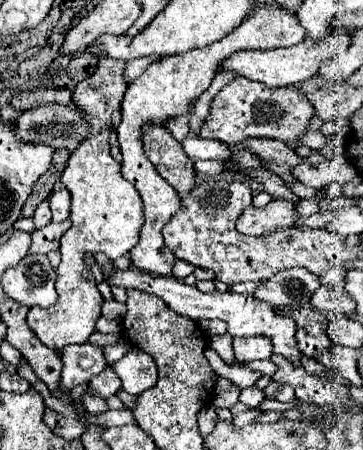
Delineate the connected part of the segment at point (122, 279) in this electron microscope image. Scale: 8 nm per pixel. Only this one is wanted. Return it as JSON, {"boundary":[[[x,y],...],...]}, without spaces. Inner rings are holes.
{"boundary":[[[130,268],[126,272],[116,270],[110,276],[110,286],[122,286],[122,288],[138,288],[150,294],[160,296],[174,312],[192,318],[192,320],[202,320],[202,318],[220,318],[228,324],[228,334],[230,336],[270,336],[272,340],[272,348],[274,354],[284,356],[286,360],[290,360],[292,364],[300,364],[302,352],[298,348],[296,342],[296,322],[292,318],[284,318],[284,316],[276,316],[274,310],[264,304],[258,302],[254,296],[250,294],[236,294],[236,292],[210,292],[210,294],[202,294],[196,286],[188,286],[182,282],[176,282],[174,276],[152,276],[146,274],[142,270]]]}

